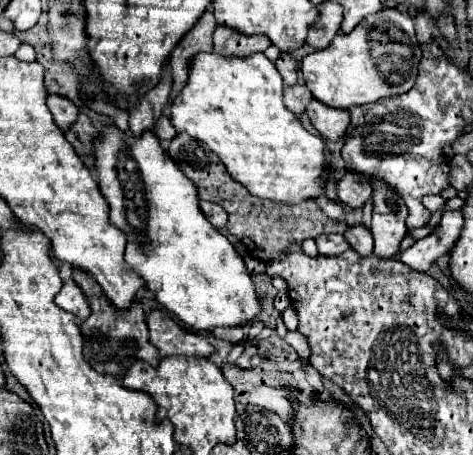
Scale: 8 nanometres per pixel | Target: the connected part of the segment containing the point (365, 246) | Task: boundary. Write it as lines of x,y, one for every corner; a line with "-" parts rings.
352,226
344,232
344,238
348,240
348,244
364,258
364,256
370,256
372,254
372,248
374,248
374,242
372,242
372,236
368,232
366,226

